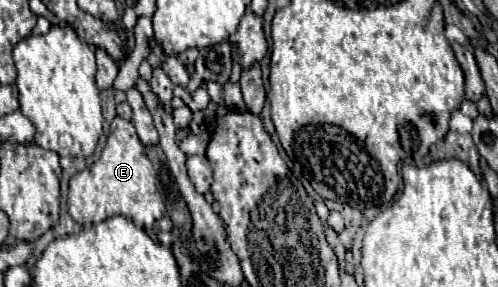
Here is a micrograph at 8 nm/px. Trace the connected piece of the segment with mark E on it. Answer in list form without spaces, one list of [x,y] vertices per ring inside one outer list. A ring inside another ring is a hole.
[[[121,117],[113,119],[101,159],[85,171],[79,171],[69,181],[67,205],[69,215],[77,223],[101,223],[113,215],[127,215],[137,225],[153,227],[165,215],[165,203],[157,187],[157,175],[131,121]]]

